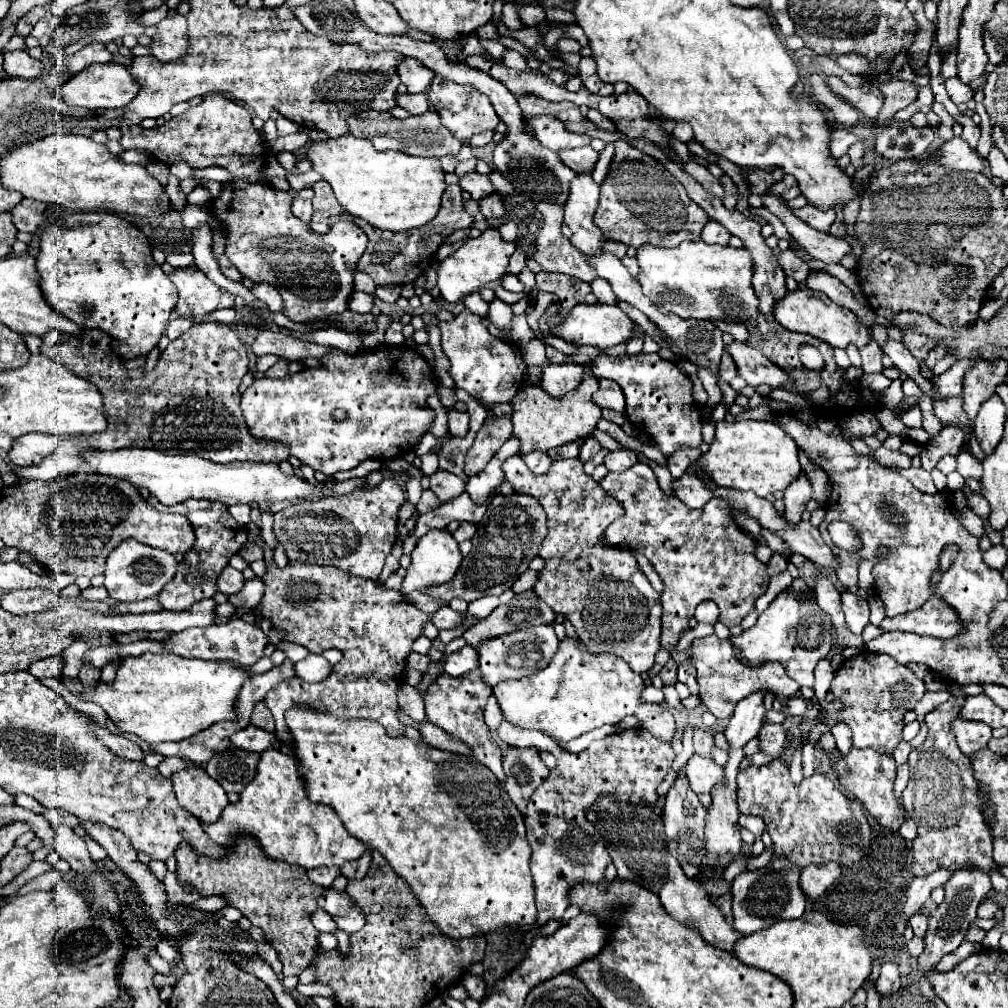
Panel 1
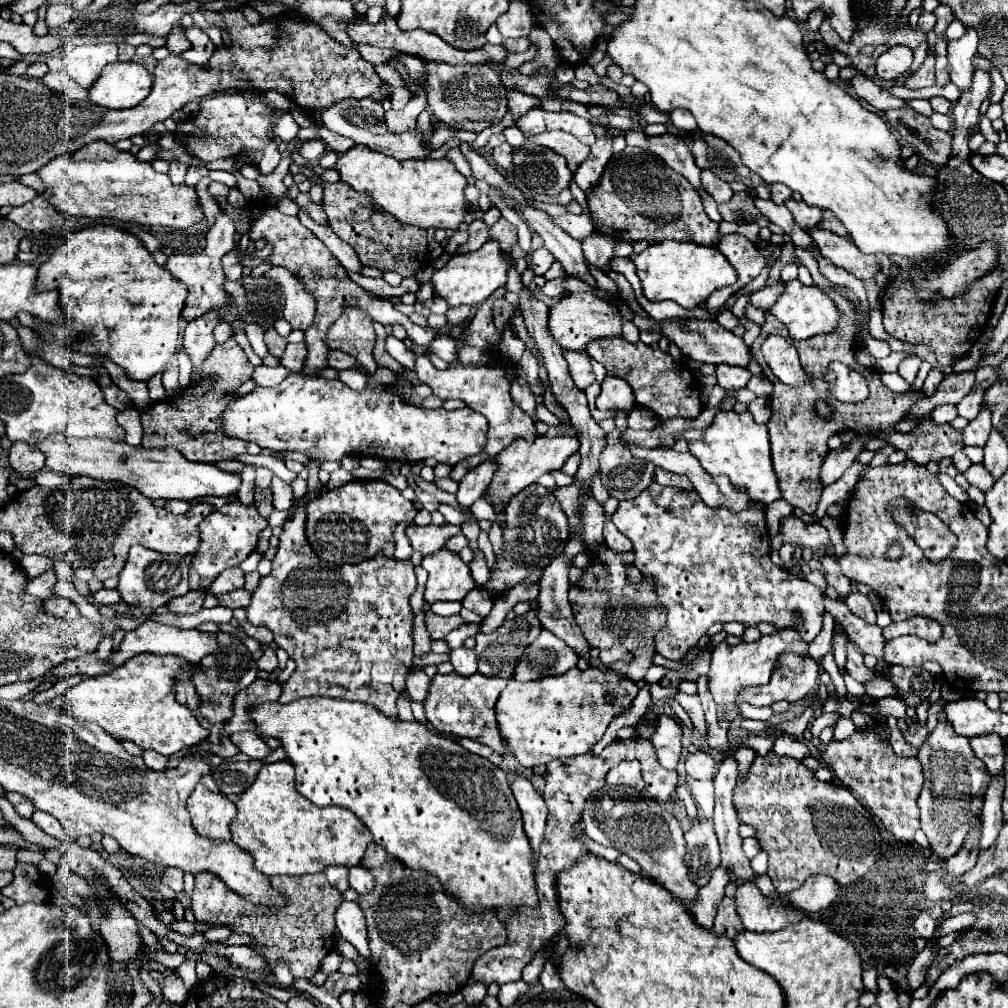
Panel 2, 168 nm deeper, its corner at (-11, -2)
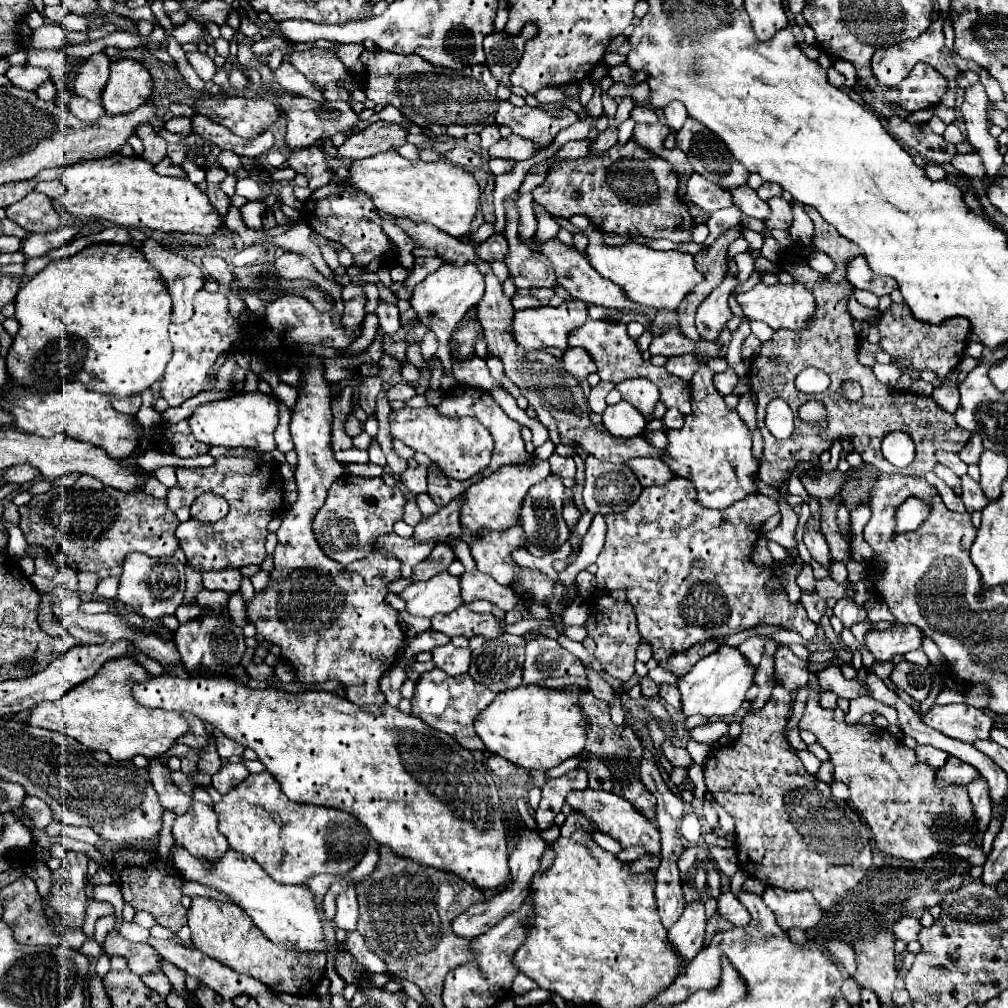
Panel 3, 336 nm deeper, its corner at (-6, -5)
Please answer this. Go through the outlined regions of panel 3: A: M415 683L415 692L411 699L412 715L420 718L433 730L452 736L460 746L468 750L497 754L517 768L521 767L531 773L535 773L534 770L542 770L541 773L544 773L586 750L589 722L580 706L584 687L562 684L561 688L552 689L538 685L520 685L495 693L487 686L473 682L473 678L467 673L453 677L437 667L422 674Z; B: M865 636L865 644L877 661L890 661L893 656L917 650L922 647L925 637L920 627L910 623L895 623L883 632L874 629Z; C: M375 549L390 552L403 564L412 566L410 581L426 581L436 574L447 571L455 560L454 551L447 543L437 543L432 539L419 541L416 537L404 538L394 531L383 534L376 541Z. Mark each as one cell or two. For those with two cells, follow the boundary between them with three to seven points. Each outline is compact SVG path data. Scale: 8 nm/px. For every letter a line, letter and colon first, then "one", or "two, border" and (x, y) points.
A: two, border (497, 693), (473, 722), (474, 731), (481, 739), (486, 751)
B: one
C: two, border (437, 543), (422, 561), (412, 567)

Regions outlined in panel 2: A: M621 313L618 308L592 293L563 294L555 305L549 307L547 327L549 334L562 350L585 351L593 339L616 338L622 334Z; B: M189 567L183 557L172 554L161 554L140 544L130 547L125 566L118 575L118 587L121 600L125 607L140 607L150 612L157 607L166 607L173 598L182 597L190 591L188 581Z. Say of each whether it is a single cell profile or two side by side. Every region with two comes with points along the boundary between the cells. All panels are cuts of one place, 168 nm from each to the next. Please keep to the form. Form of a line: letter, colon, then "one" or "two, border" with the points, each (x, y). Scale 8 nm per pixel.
A: one
B: one

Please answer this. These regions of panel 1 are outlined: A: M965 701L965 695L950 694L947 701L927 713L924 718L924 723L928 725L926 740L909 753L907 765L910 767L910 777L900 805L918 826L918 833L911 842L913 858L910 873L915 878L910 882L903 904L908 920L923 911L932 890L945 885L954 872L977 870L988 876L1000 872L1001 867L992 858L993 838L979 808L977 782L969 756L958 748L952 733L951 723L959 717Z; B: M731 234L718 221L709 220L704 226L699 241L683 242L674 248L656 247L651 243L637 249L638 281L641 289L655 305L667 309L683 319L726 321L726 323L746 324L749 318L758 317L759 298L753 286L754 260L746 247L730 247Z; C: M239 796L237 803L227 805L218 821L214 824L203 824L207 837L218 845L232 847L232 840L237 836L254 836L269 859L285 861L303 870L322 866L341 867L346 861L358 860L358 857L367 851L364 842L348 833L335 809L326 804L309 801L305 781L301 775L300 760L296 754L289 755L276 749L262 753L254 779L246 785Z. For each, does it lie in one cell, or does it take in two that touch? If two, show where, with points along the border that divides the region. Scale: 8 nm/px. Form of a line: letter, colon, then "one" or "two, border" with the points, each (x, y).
A: two, border (952, 873), (948, 869), (940, 868), (930, 874), (915, 878)
B: two, border (701, 237), (708, 243), (727, 244)
C: one

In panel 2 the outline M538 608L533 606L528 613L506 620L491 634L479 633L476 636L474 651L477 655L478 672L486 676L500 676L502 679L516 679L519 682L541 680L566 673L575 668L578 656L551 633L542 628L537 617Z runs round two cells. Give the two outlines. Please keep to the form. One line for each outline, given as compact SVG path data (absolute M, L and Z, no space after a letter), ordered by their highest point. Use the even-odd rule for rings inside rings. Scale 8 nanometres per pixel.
M534 605L528 613L520 617L516 616L512 621L504 621L495 632L477 634L474 651L477 655L478 672L486 676L500 676L506 680L514 678L514 668L518 660L522 658L524 651L536 641L542 629L537 613L538 608Z
M541 629L538 638L524 651L514 668L519 682L541 680L566 673L578 663L577 654L551 631Z

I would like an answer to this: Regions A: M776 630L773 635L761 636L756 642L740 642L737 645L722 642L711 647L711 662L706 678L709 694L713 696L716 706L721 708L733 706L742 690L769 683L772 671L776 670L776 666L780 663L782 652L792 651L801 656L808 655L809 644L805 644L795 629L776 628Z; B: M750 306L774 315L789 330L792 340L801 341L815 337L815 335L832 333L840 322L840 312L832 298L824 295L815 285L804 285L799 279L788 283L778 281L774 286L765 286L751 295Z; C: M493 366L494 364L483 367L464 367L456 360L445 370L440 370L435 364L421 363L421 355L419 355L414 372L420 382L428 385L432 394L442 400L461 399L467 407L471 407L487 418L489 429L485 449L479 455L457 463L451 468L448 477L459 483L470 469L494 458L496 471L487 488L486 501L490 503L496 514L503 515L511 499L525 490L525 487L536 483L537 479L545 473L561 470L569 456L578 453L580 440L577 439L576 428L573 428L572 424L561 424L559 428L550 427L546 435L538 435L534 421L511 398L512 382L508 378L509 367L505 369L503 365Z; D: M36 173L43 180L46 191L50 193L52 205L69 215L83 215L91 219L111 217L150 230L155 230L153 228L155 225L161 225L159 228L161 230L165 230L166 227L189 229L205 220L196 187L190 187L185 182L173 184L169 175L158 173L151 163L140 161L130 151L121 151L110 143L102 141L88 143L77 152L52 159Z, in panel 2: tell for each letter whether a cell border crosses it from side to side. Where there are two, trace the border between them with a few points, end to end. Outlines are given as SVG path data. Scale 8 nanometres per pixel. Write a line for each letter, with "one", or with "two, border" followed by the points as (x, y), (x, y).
A: one
B: two, border (784, 283), (779, 296), (766, 311)
C: two, border (537, 433), (531, 441), (525, 438), (516, 438), (495, 458)
D: one

